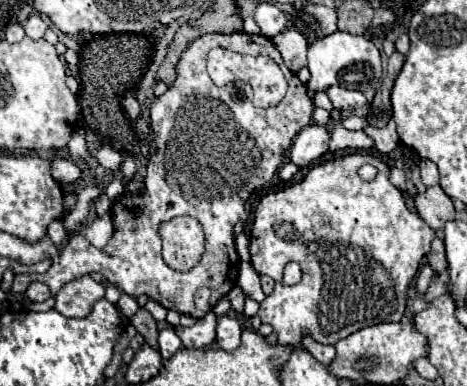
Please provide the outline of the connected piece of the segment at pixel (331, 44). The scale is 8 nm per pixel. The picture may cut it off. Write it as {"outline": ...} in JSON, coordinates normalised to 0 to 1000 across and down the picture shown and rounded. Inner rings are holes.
{"outline":[[[730,78],[696,98],[683,98],[662,119],[657,176],[666,187],[666,202],[657,212],[666,238],[700,233],[704,223],[730,223],[743,233],[786,238],[786,233],[807,233],[816,218],[816,140],[807,119],[782,93],[764,93],[764,88],[747,88]]]}

